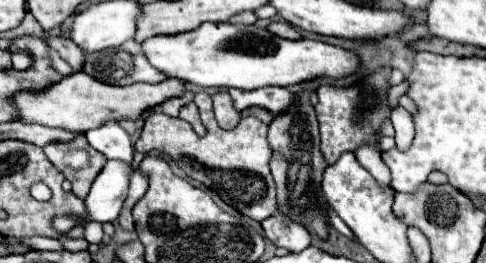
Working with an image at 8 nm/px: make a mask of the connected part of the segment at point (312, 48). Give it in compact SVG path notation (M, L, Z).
M203 23L195 31L177 35L157 35L141 43L147 61L167 77L193 83L197 87L239 87L259 89L267 85L295 85L321 75L345 77L359 67L359 59L341 47L313 39L281 39L257 25Z

